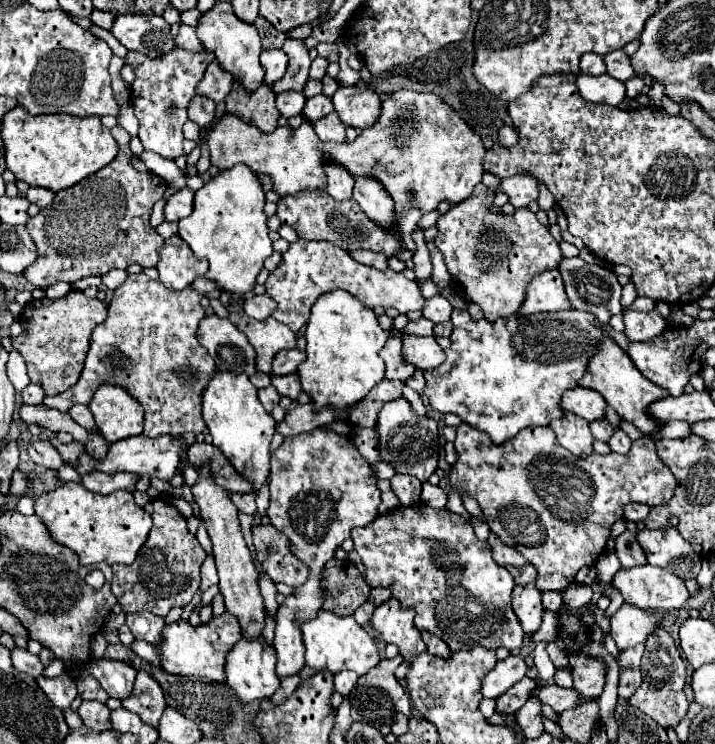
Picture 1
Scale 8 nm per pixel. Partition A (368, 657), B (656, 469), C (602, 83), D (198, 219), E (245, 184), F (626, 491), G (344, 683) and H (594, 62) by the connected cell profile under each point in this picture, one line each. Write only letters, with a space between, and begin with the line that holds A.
A
B F
C
D E
G
H

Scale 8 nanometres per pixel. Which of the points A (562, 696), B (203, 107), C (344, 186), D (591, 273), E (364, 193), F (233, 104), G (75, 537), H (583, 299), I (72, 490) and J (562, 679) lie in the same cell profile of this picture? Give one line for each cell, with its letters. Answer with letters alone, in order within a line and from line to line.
A
B
C
D H
E
F
G I
J

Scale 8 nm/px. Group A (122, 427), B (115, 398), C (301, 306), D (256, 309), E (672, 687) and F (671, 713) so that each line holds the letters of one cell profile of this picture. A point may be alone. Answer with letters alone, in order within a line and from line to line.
A B
C
D
E F

